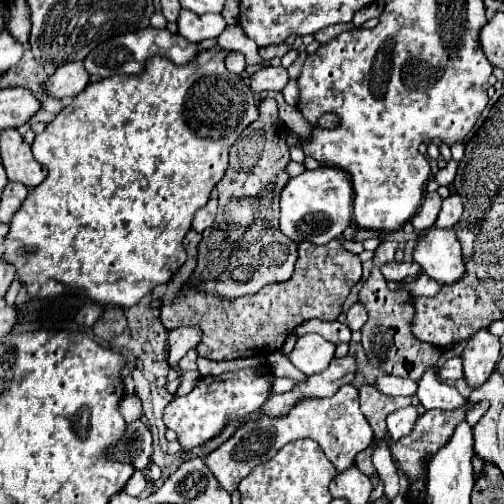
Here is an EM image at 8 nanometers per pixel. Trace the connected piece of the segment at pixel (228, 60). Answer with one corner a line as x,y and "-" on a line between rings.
229,50
229,54
225,56
225,66
235,72
235,74
241,74
245,70
245,56
241,52
233,52

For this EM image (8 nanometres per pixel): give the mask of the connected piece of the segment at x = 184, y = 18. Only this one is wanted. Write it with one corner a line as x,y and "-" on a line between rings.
181,10
177,18
177,34
187,38
189,42
203,42
209,38
217,38
225,30
225,20
221,14
193,14
191,10

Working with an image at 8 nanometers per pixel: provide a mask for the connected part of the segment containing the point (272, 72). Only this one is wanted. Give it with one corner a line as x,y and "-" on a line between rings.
267,66
267,68
261,68
257,70
253,76
251,76
251,82
249,82
249,88
257,94
257,92
263,92
263,90
283,90
285,84
287,84
289,76
287,76
287,70
283,66

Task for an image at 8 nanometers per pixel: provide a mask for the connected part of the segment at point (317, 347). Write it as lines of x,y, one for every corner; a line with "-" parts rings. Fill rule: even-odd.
305,334
297,338
295,348
289,352
287,358
295,368
311,376
323,372
333,360
333,354
335,354
335,344
327,342
319,334

